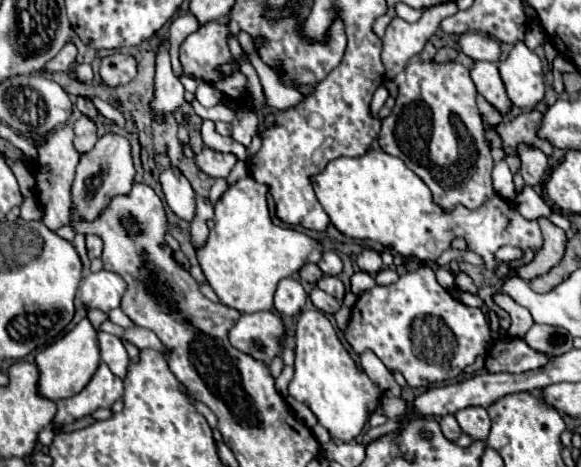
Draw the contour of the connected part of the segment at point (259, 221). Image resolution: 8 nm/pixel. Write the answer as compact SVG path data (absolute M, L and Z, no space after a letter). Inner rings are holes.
M251 174L231 184L219 198L215 228L205 248L197 250L199 264L211 288L225 306L239 312L261 312L273 308L273 292L283 278L293 276L305 262L317 264L321 244L311 236L273 224L267 208L267 184L259 184Z

